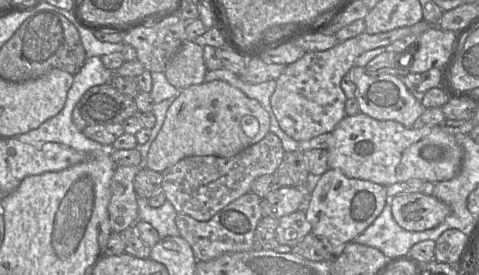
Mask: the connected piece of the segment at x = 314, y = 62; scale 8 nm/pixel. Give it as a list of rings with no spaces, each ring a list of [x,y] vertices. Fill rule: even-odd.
[[[421,20],[412,26],[388,32],[376,34],[363,32],[353,38],[338,42],[328,50],[306,52],[303,57],[288,64],[284,72],[276,79],[276,88],[271,95],[270,103],[280,128],[298,142],[332,132],[346,116],[345,102],[347,98],[341,88],[341,80],[355,65],[355,59],[366,51],[385,47],[406,36],[420,35],[434,26],[437,24]]]

